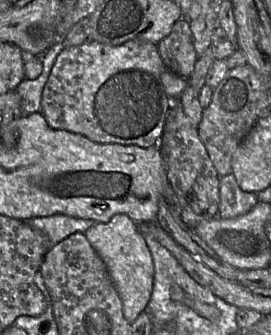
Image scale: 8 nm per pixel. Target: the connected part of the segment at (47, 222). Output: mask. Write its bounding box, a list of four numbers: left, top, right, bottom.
[27,214,97,246]

